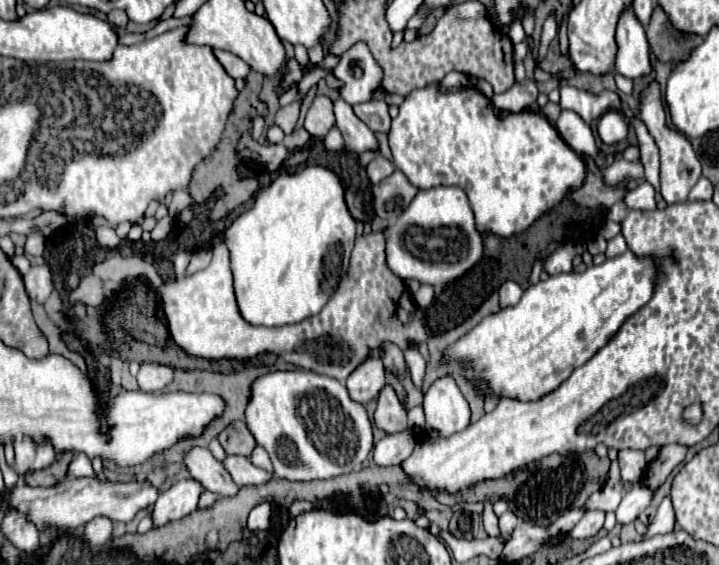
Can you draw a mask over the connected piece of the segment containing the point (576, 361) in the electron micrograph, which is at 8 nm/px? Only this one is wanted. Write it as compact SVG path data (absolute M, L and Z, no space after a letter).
M625 251L619 257L607 259L601 265L591 265L583 273L561 273L553 275L547 281L539 281L531 285L521 301L515 307L499 309L497 313L485 317L477 327L473 327L467 335L463 335L455 345L451 345L445 353L447 359L455 359L465 363L471 361L471 369L467 369L467 377L481 379L483 389L487 393L495 393L499 397L515 397L523 401L535 401L549 391L557 389L573 369L591 359L621 327L621 323L633 315L639 307L643 307L653 291L655 279L661 273L661 267L653 255L633 255L633 251Z

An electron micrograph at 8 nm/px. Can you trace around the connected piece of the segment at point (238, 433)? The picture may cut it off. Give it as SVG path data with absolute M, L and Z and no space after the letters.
M243 423L223 429L219 433L219 443L223 445L225 453L245 455L245 457L249 457L253 447L255 447L255 439L253 439L253 435L249 433L249 429Z

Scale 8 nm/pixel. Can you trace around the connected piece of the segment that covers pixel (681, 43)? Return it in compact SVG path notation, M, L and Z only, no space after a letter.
M655 3L651 15L651 23L647 27L647 39L659 61L683 61L691 53L691 49L703 41L697 35L677 31L659 3Z

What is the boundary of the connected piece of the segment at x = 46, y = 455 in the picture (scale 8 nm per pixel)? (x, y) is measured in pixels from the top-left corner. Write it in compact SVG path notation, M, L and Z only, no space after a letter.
M17 437L13 447L15 447L15 471L17 473L45 469L55 459L55 449L49 439L45 439L43 443L35 443L29 437Z

